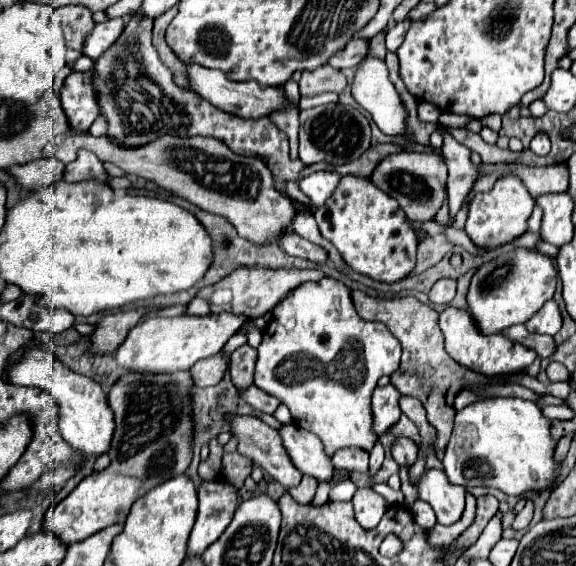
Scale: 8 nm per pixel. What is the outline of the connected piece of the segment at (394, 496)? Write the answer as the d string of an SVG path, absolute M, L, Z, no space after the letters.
M374 483L371 488L385 498L390 506L401 505L404 495L401 490L394 491L386 483Z

